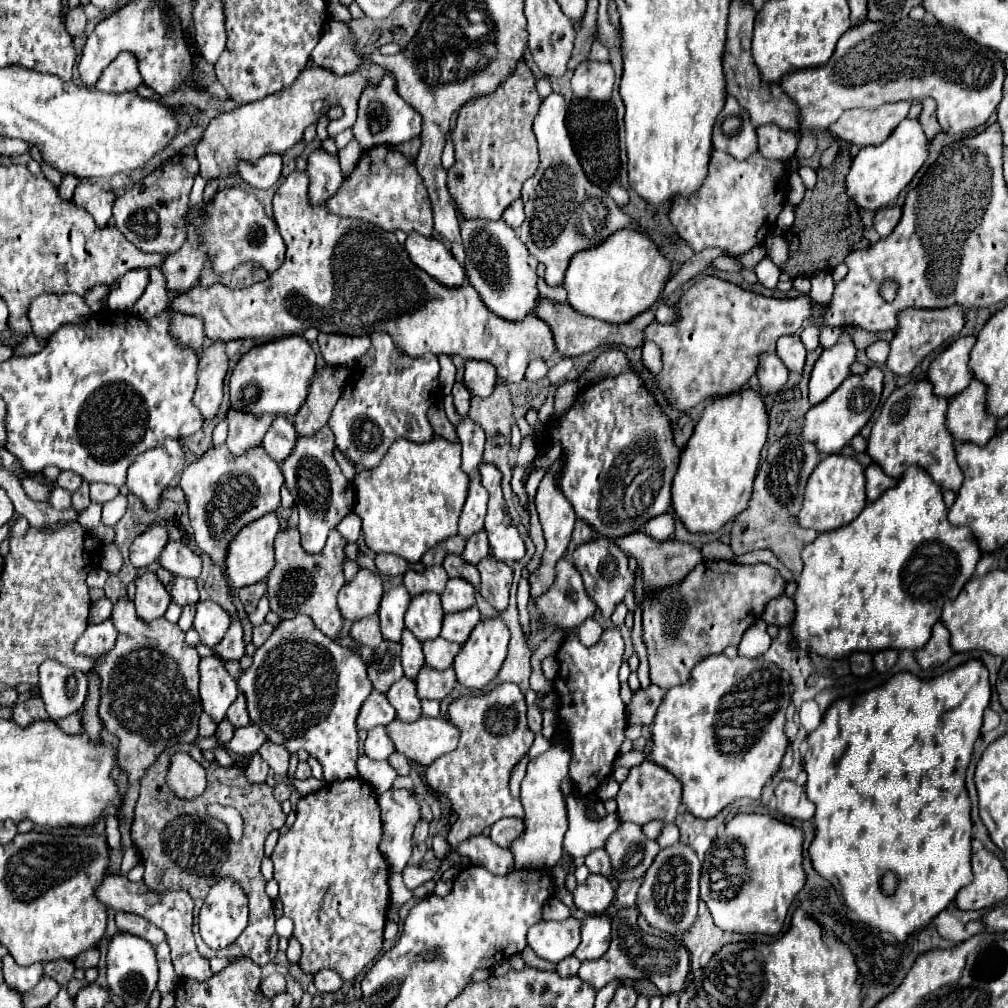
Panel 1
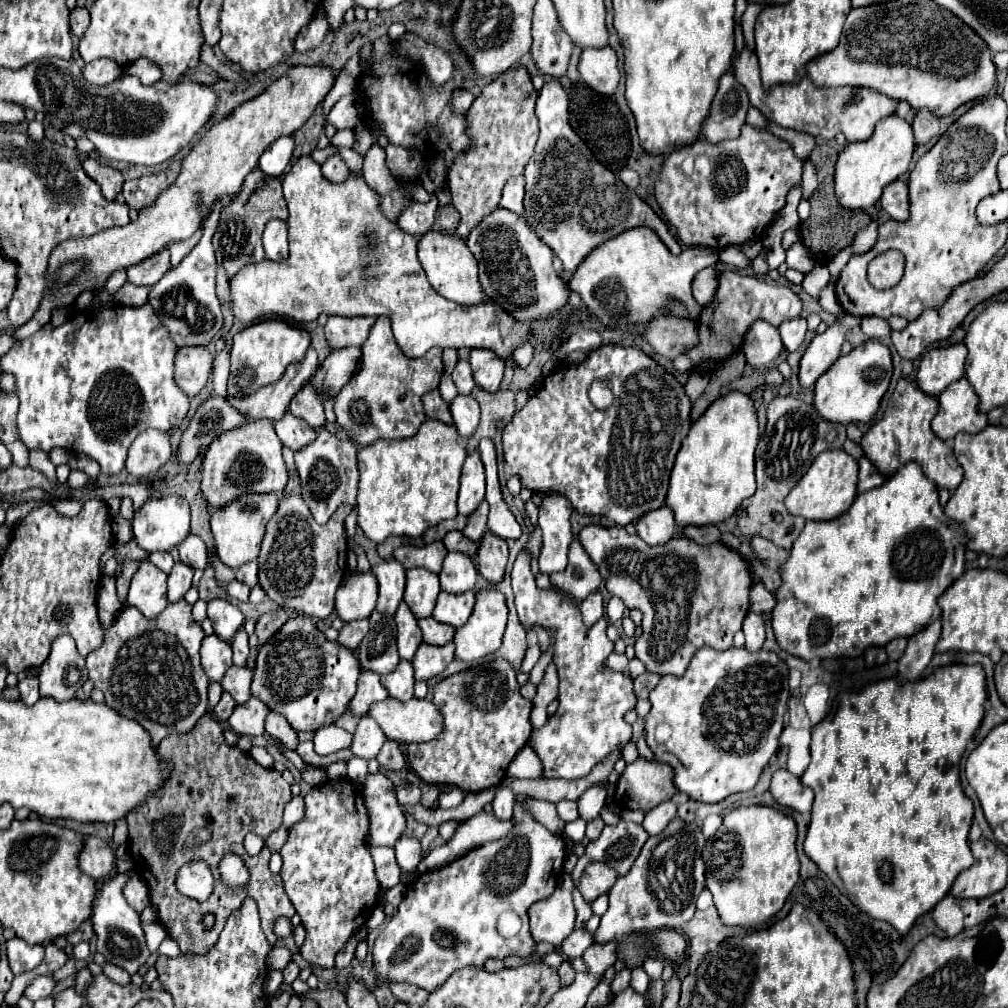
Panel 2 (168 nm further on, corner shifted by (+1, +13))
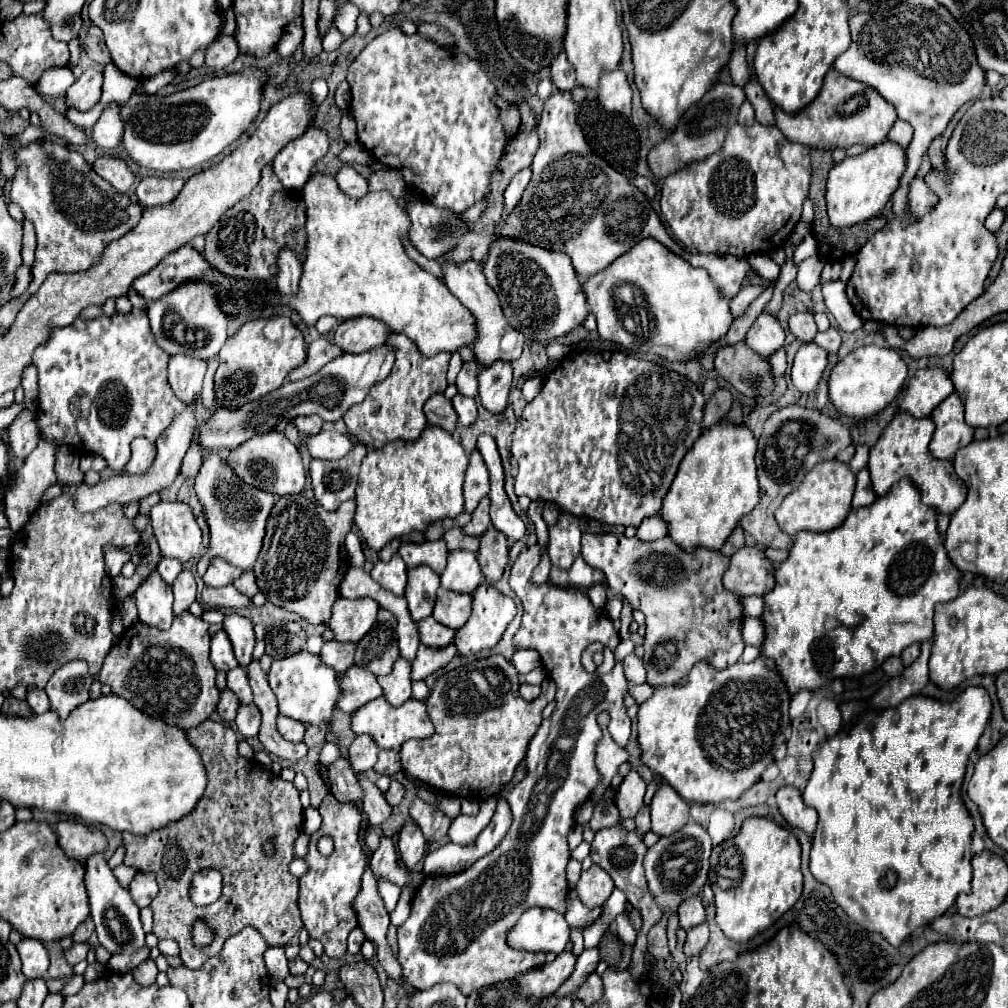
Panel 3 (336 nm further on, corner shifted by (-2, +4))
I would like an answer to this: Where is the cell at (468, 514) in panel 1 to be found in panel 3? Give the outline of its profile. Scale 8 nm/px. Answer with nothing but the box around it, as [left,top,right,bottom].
[464,450,490,512]

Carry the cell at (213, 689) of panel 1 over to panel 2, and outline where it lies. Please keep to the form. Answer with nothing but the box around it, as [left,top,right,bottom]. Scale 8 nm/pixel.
[201,635,233,681]

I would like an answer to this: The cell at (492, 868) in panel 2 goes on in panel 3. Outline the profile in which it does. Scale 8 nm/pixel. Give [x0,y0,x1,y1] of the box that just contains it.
[398,544,630,994]

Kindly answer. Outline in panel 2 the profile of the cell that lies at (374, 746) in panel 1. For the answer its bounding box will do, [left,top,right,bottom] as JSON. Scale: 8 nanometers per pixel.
[351,717,385,759]

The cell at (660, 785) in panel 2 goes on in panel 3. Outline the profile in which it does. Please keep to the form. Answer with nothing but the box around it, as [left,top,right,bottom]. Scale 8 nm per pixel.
[616,772,646,818]

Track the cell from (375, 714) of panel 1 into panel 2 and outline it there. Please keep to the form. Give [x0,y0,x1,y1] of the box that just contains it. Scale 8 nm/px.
[349,671,387,717]

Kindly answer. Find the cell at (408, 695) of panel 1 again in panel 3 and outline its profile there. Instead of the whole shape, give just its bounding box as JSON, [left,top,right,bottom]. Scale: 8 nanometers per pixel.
[378,658,412,706]

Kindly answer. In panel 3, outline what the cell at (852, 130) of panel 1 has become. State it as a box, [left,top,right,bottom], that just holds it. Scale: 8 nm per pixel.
[774,70,898,150]

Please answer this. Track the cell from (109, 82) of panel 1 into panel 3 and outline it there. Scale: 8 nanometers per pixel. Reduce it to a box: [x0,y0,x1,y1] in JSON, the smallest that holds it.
[66,68,104,110]

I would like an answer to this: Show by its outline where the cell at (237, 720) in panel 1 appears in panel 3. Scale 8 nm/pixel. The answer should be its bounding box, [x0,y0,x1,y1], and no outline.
[226,666,252,704]

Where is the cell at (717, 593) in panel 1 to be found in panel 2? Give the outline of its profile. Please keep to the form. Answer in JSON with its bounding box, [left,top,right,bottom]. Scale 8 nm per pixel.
[579,525,753,677]

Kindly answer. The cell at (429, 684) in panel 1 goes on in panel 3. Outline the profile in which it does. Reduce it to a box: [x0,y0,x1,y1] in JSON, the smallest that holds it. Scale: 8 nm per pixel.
[412,644,456,680]

